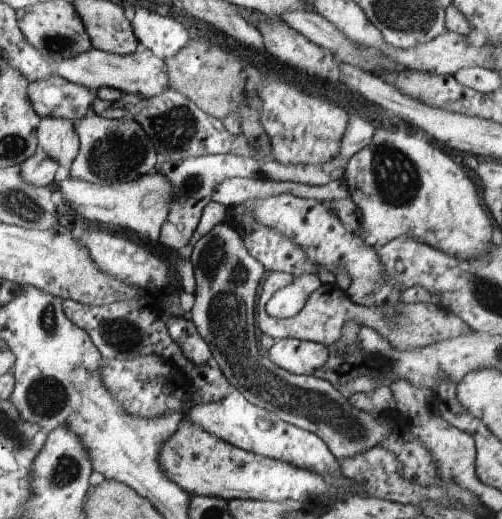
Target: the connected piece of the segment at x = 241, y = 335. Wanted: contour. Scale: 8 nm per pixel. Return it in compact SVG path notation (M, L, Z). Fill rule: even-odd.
M223 222L213 226L210 232L206 232L204 236L193 242L187 260L192 265L195 280L194 302L187 313L187 317L192 321L196 332L208 346L211 363L220 369L233 390L238 391L253 405L273 412L281 421L316 434L322 442L325 442L325 446L328 447L337 461L351 459L368 449L378 447L389 436L388 430L390 428L384 421L383 414L371 415L352 407L348 398L342 396L329 382L314 375L290 374L270 362L266 353L260 350L255 324L254 302L260 280L266 272L263 270L263 266L246 252L241 238L234 229Z

